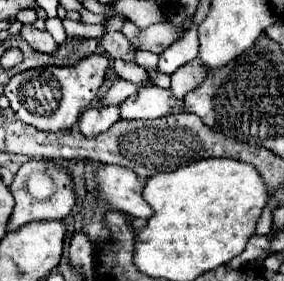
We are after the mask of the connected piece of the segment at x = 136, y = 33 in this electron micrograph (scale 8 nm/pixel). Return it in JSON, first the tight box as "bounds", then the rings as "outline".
{"bounds":[121,21,179,55],"outline":[[[125,21],[125,27],[121,29],[121,33],[137,49],[145,49],[145,51],[153,51],[153,53],[161,55],[161,51],[165,51],[165,47],[169,47],[175,41],[179,31],[169,21],[161,21],[161,23],[149,25],[147,29],[139,29],[131,21]]]}

